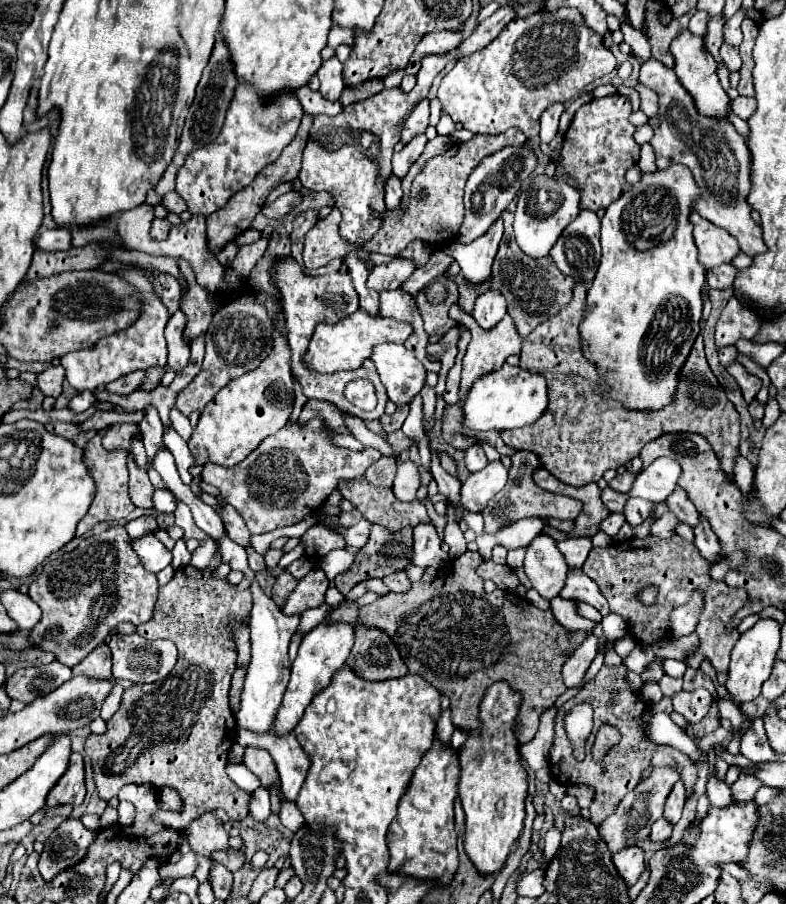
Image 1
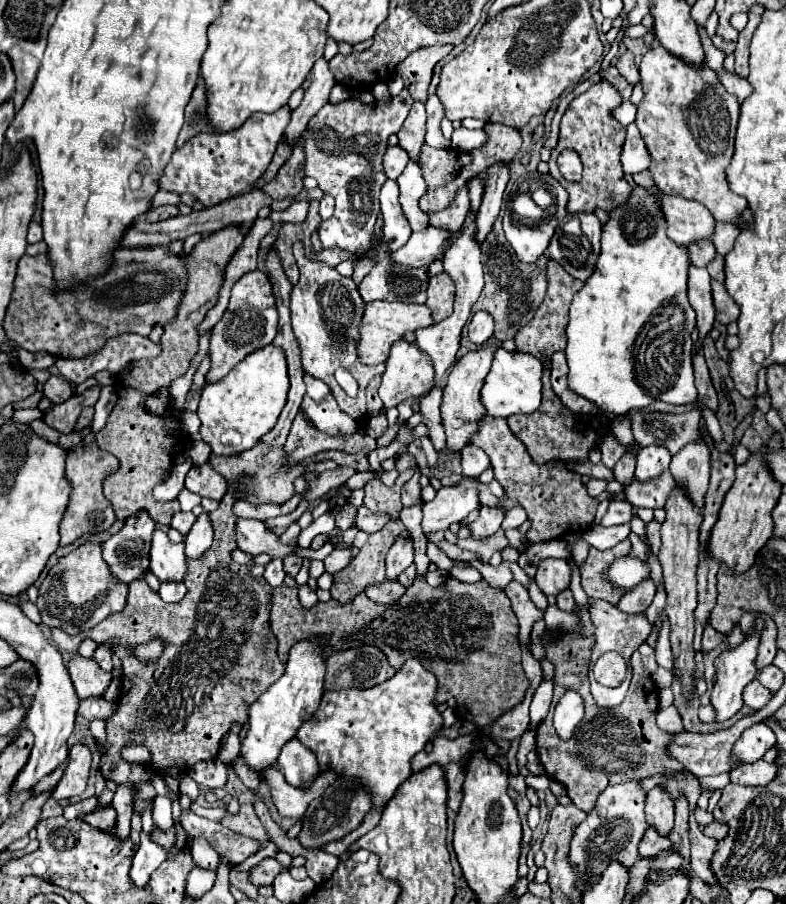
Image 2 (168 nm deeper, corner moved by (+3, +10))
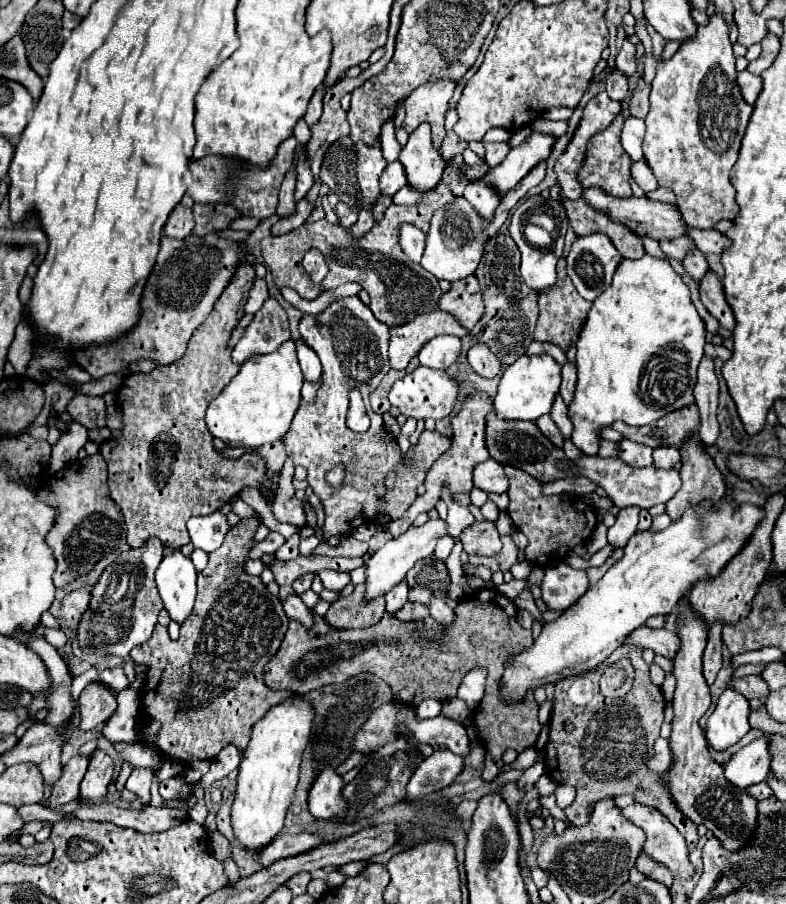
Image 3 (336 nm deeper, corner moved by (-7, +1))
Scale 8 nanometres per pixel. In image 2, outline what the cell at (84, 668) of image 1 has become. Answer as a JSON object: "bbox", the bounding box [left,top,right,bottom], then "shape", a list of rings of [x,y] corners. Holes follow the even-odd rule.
{"bbox":[68,653,112,699],"shape":[[[78,653],[70,659],[68,671],[70,671],[72,683],[76,687],[78,699],[102,697],[112,681],[112,675],[102,671],[94,659],[84,659]]]}

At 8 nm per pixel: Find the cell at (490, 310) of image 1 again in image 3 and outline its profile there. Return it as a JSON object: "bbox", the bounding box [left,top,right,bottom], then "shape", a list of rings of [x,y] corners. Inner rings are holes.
{"bbox":[468,344,500,378],"shape":[[[476,344],[468,350],[468,362],[474,368],[474,372],[478,372],[486,378],[494,378],[500,372],[500,360],[484,344]]]}

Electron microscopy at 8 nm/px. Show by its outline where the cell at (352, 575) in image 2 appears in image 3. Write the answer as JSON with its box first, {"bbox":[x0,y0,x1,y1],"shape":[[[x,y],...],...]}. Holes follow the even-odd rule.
{"bbox":[324,582,386,628],"shape":[[[366,582],[358,584],[352,594],[330,606],[324,620],[334,628],[368,628],[386,612],[384,596],[366,600]]]}

